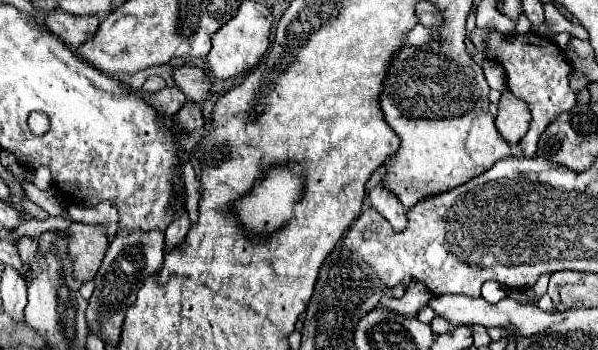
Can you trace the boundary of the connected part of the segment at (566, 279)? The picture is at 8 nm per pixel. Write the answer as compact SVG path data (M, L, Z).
M557 271L551 275L551 281L549 281L549 297L553 299L553 303L559 303L559 287L563 285L573 285L577 279L581 277L581 273L577 271Z

